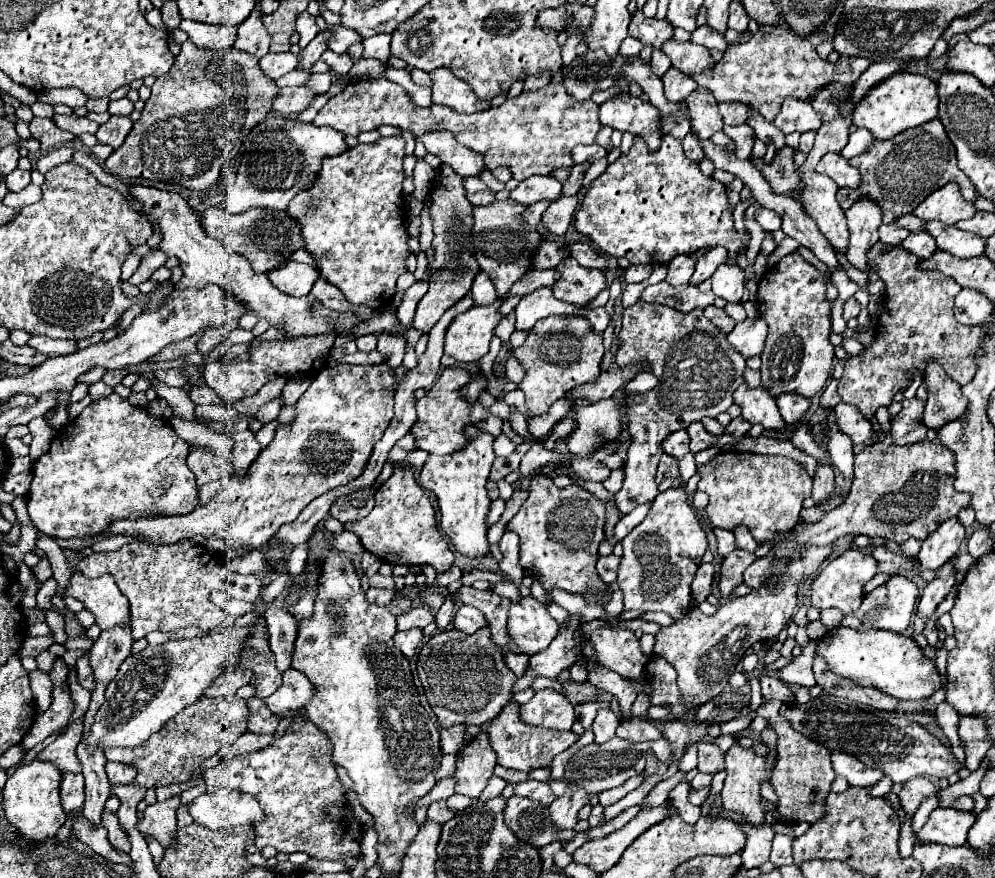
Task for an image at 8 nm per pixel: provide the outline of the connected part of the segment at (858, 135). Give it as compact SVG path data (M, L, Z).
M858 128L856 132L852 132L852 134L850 134L850 140L848 140L848 144L840 150L840 156L854 158L856 154L862 154L862 152L868 148L868 144L870 144L872 140L874 140L874 136L872 136L872 134L868 134L866 130Z

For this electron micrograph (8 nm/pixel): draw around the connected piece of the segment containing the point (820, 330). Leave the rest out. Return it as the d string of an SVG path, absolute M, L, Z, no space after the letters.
M792 252L762 276L756 304L760 318L768 324L760 370L762 386L772 398L786 392L812 398L826 386L834 366L834 346L828 340L832 304L826 300L826 280L822 272L810 266L798 252Z

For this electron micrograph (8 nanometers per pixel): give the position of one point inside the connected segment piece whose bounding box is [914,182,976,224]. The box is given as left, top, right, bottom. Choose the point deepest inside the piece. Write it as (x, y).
(946, 204)

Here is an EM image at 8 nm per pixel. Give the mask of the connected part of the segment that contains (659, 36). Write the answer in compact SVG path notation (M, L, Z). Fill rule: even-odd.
M636 12L632 16L628 36L640 40L646 46L652 46L656 50L662 50L662 44L668 42L674 34L674 28L666 20L656 20L656 18L644 18L642 12Z

